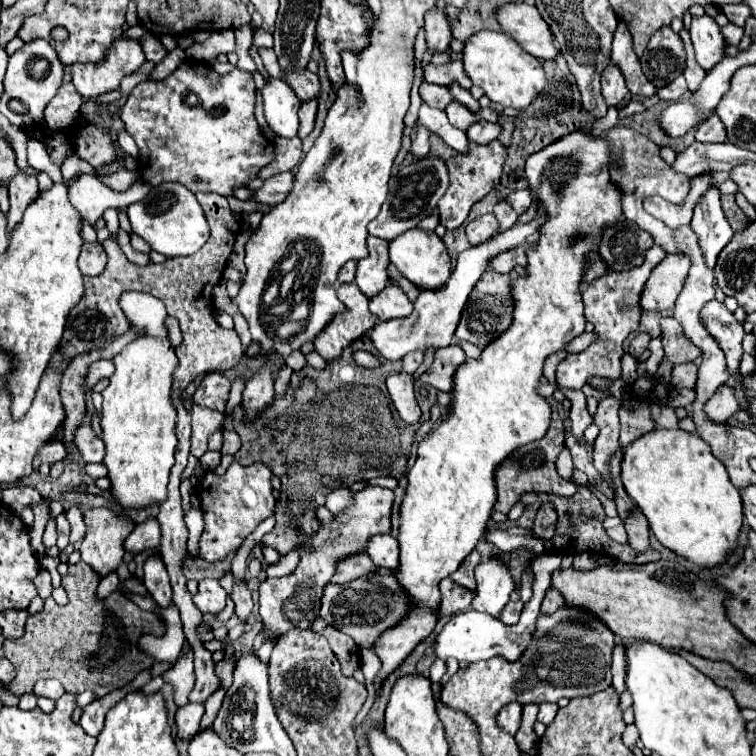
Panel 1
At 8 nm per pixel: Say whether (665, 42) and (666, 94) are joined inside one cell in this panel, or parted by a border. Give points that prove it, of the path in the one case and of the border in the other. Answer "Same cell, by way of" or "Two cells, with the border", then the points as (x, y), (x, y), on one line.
Two cells, with the border (658, 90), (661, 87), (668, 85), (671, 81), (674, 81), (678, 76), (681, 76), (683, 74)

